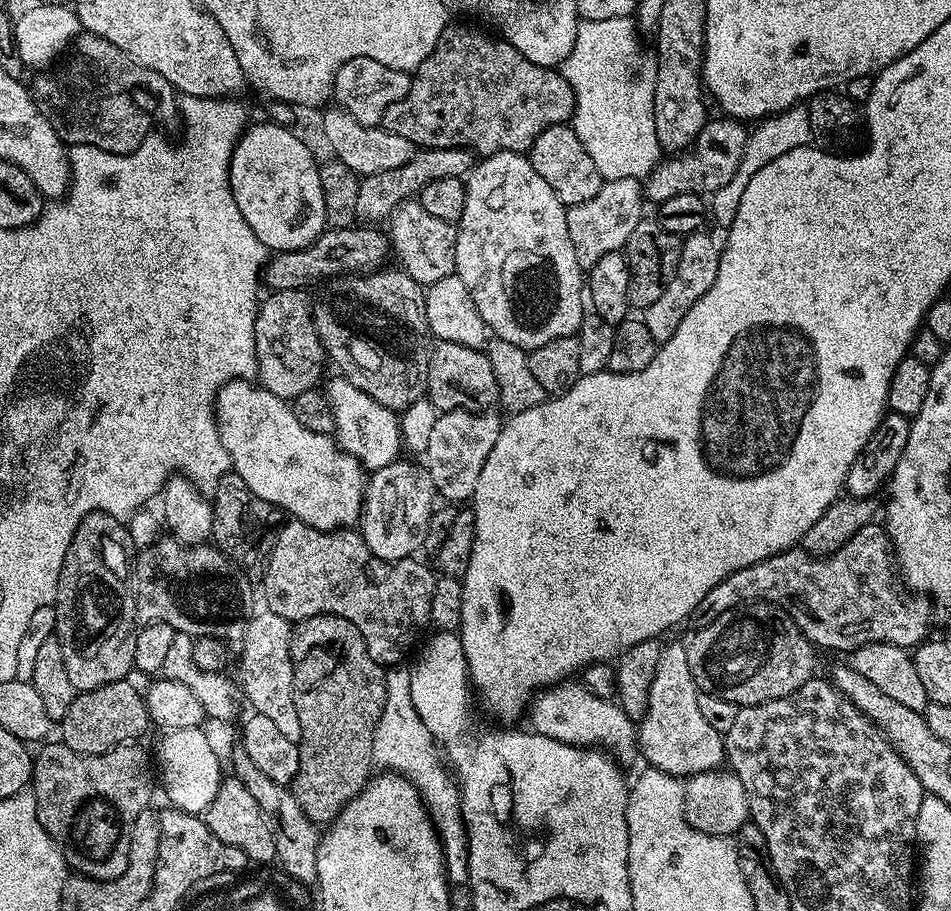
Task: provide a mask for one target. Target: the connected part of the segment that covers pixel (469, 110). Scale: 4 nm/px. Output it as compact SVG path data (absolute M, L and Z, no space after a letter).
M455 24L445 28L434 50L414 70L406 98L386 110L382 121L386 130L402 134L402 138L421 149L467 148L483 158L496 152L527 153L542 130L571 121L576 99L566 78L556 68L543 68L530 62L502 38Z

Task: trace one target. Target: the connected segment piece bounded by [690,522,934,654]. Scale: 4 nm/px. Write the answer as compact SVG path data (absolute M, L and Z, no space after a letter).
M873 522L862 526L846 546L829 556L814 556L804 551L803 547L788 548L785 552L774 554L754 566L746 566L746 570L738 570L730 574L698 606L694 606L690 617L693 629L705 628L722 614L732 608L745 604L763 602L777 606L787 606L790 609L792 621L806 634L806 638L817 649L833 648L836 652L850 654L854 649L867 644L889 644L905 650L915 649L929 639L928 627L932 624L934 608L927 599L917 598L909 594L898 583L898 572L894 567L892 539L888 536L887 527Z

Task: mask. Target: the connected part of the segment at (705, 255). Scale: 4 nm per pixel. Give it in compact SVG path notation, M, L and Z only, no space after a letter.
M701 230L683 237L678 254L678 270L674 270L674 278L670 278L670 286L662 290L660 297L654 301L654 306L643 309L643 322L657 345L665 344L670 338L674 338L674 330L682 326L682 318L686 318L690 306L694 306L694 302L698 302L698 298L702 298L702 294L706 294L710 286L714 286L714 278L718 278L722 248L706 233L707 231Z

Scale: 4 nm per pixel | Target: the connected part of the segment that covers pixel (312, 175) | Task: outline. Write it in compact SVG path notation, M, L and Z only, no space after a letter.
M271 122L253 123L244 129L230 162L232 193L242 210L242 218L258 234L262 242L273 253L301 251L310 246L325 232L327 225L326 202L323 198L320 164L312 152L299 140L297 133Z

